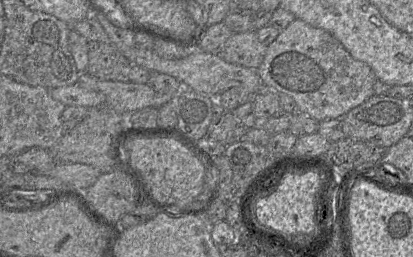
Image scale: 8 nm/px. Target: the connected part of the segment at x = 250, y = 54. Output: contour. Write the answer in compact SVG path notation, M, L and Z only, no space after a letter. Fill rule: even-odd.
M256 31L233 33L219 54L230 63L258 69L264 60L267 46L259 41Z

